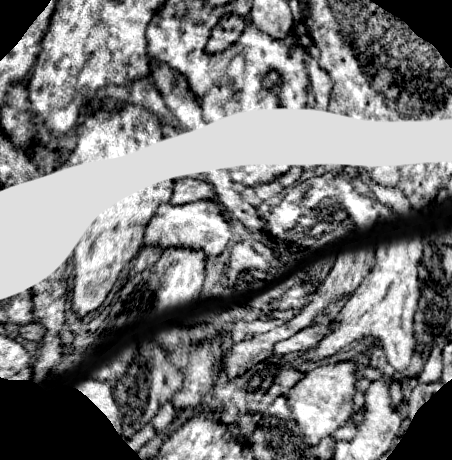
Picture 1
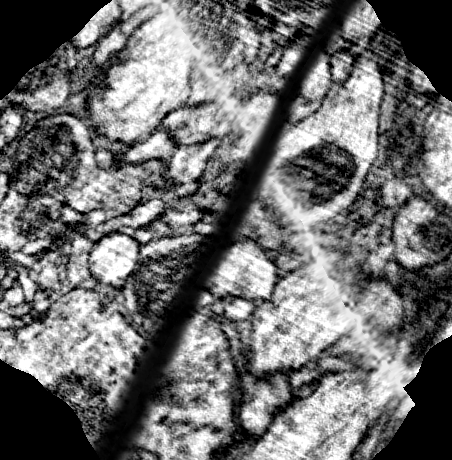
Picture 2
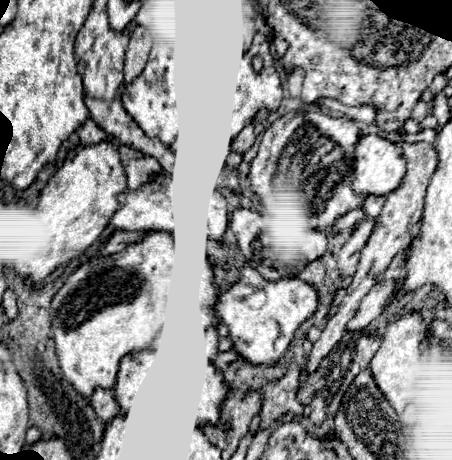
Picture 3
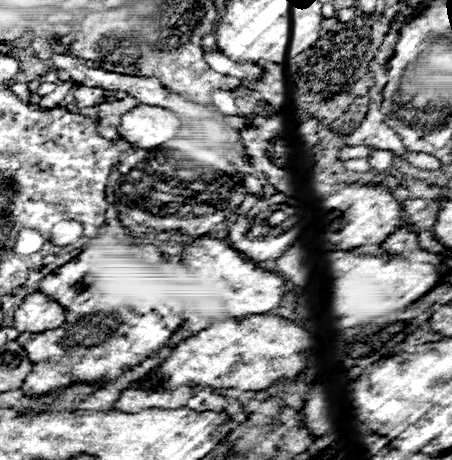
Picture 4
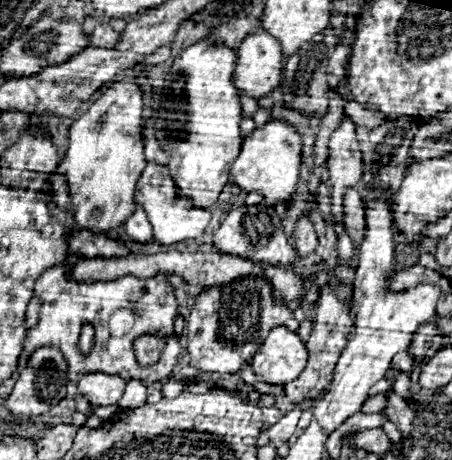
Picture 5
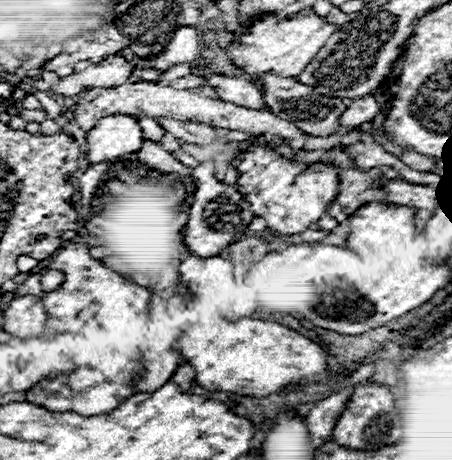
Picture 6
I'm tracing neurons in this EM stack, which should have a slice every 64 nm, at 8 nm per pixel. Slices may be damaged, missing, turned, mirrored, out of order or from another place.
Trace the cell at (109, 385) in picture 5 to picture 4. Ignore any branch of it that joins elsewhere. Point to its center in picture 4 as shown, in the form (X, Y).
(39, 313)

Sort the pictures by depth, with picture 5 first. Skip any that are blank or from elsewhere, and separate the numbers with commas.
5, 1, 3, 6, 2, 4

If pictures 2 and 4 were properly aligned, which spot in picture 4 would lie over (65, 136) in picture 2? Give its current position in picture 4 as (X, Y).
(201, 14)

